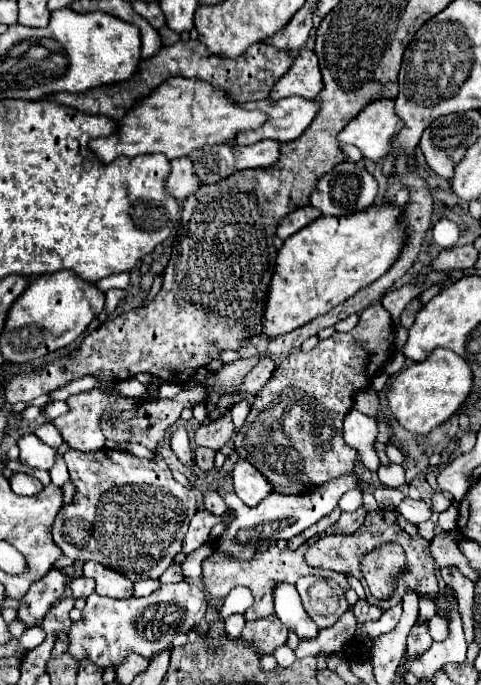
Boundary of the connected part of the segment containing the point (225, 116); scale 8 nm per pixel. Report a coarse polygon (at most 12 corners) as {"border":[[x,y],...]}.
{"border":[[170,78],[92,140],[110,164],[234,144],[266,122],[202,80]]}

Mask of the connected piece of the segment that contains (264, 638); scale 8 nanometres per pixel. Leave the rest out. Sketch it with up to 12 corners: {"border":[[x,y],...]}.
{"border":[[278,616],[248,624],[258,656],[286,644],[288,628]]}

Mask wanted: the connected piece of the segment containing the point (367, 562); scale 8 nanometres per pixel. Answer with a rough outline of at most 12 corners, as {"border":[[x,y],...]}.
{"border":[[384,544],[364,558],[372,596],[388,600],[406,572],[404,550]]}

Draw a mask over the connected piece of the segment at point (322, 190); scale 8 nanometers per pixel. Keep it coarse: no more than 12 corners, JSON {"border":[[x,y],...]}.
{"border":[[346,160],[320,178],[310,200],[326,216],[368,208],[376,178]]}

